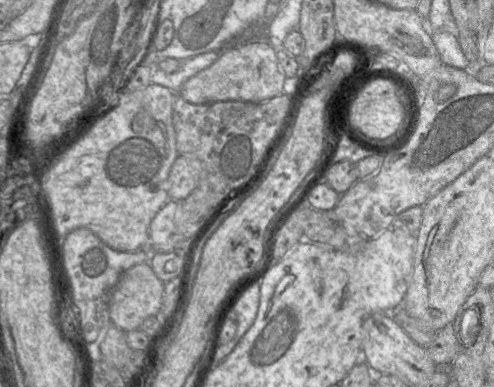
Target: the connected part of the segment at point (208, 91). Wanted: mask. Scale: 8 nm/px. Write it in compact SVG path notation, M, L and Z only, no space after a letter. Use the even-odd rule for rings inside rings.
M253 40L248 43L245 43L242 46L232 46L232 47L223 47L220 50L213 50L219 51L218 59L208 68L198 72L196 75L192 76L191 78L187 79L181 86L179 90L179 94L182 96L184 100L191 104L209 104L217 101L243 101L243 102L251 102L251 103L261 103L265 102L275 96L281 95L282 93L287 93L288 90L292 87L292 83L295 79L287 79L279 65L276 50L271 46L271 44L267 40Z

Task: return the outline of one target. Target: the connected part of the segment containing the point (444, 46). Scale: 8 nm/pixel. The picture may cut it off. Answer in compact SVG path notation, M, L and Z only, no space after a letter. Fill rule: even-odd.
M421 18L421 25L423 30L432 37L443 64L458 69L469 69L469 62L455 35L449 32L435 32L429 18Z

